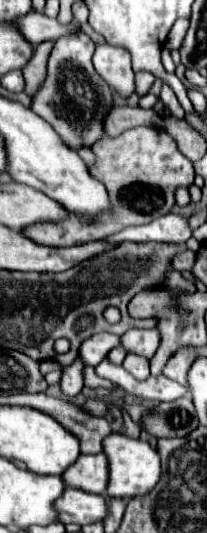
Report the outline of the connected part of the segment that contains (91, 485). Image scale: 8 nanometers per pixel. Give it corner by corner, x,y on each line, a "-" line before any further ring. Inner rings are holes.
103,453
79,455
79,459
65,469
61,479
67,487
83,489
87,493
103,493
109,479
107,461

